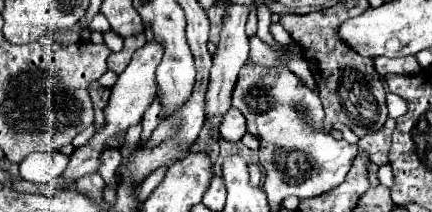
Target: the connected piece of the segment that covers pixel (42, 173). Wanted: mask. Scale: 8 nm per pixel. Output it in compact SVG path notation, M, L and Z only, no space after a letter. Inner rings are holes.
M54 151L54 153L30 153L20 163L20 177L38 185L46 185L62 175L68 165L68 155Z

